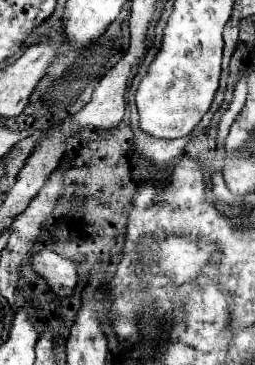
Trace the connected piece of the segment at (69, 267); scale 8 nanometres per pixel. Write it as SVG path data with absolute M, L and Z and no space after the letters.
M41 249L31 259L33 271L37 271L59 297L69 297L77 285L77 265L49 249Z

